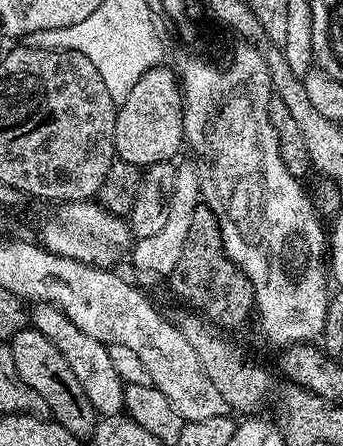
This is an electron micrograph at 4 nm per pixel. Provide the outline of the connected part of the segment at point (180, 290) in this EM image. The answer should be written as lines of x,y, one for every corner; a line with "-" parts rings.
200,203
196,211
192,211
188,239
184,242
180,263
176,263
173,273
168,278
168,284
171,291
186,304
183,306
197,311
211,325
222,331
244,324
249,313
251,316
254,309
252,283
246,278
242,269
230,262
222,249
218,220
214,217
213,211
204,203

